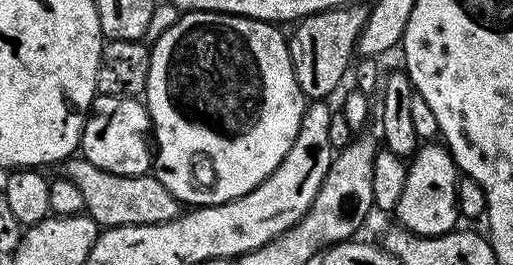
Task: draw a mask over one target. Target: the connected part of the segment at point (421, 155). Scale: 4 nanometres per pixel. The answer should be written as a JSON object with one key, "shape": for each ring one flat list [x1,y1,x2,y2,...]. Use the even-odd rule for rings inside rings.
{"shape":[[424,142,417,147,414,155,407,161,408,173,406,186,402,189,402,198,398,198,395,219,405,228,419,236,441,236,457,227,456,220,461,219,460,208,456,205,456,181,458,169,447,147,440,142]]}

